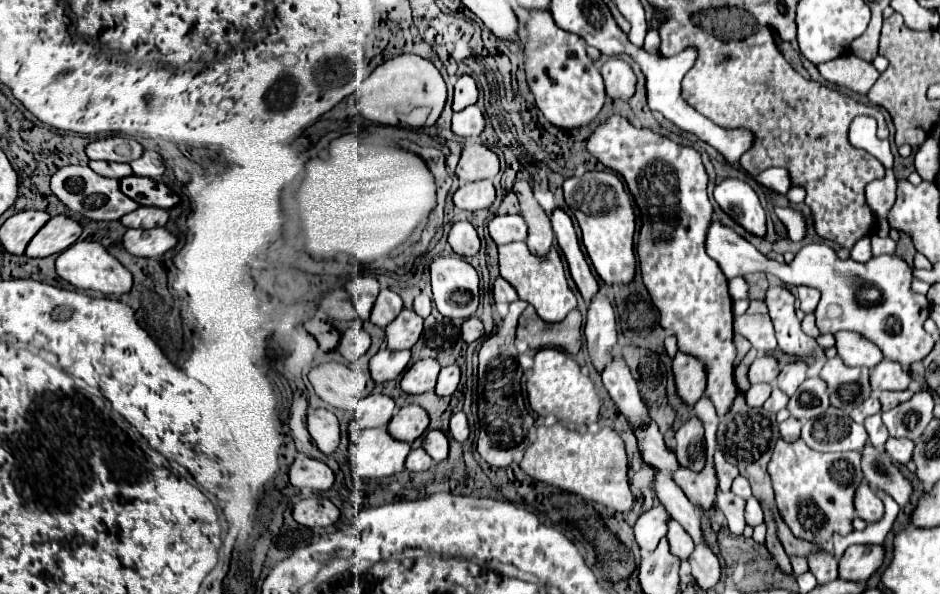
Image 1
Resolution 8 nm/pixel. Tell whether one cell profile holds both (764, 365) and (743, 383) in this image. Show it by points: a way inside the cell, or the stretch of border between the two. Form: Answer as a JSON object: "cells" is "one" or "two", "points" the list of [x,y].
{"cells":"two","points":[[750,385],[748,379],[748,371],[751,367],[751,364],[756,360],[756,357],[758,357],[759,354]]}

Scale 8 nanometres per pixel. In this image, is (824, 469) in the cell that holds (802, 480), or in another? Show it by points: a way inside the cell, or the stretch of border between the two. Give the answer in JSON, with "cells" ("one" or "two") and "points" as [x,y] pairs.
{"cells":"one","points":[[810,469]]}

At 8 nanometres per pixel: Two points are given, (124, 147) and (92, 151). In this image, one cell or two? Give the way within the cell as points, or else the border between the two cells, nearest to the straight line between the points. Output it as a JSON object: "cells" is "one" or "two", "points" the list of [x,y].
{"cells":"one","points":[[109,144]]}

